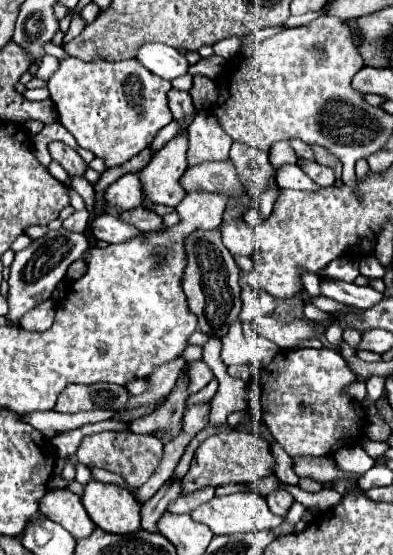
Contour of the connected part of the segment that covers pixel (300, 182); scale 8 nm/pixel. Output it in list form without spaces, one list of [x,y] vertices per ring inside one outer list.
[[[284,164],[278,172],[276,172],[276,184],[278,188],[313,191],[320,190],[315,182],[306,175],[297,165]]]

